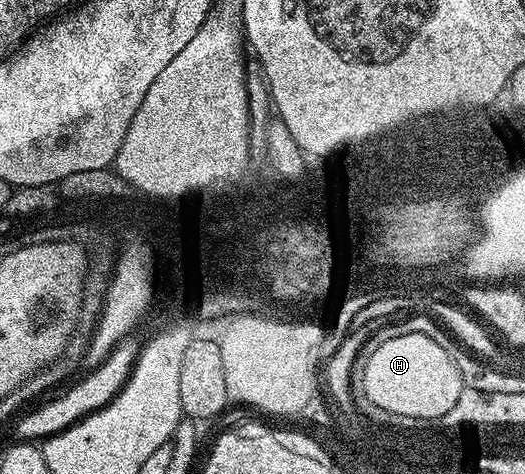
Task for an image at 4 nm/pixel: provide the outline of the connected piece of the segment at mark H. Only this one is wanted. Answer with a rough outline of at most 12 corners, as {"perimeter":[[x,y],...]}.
{"perimeter":[[431,336],[383,340],[364,363],[381,413],[437,418],[463,390]]}

